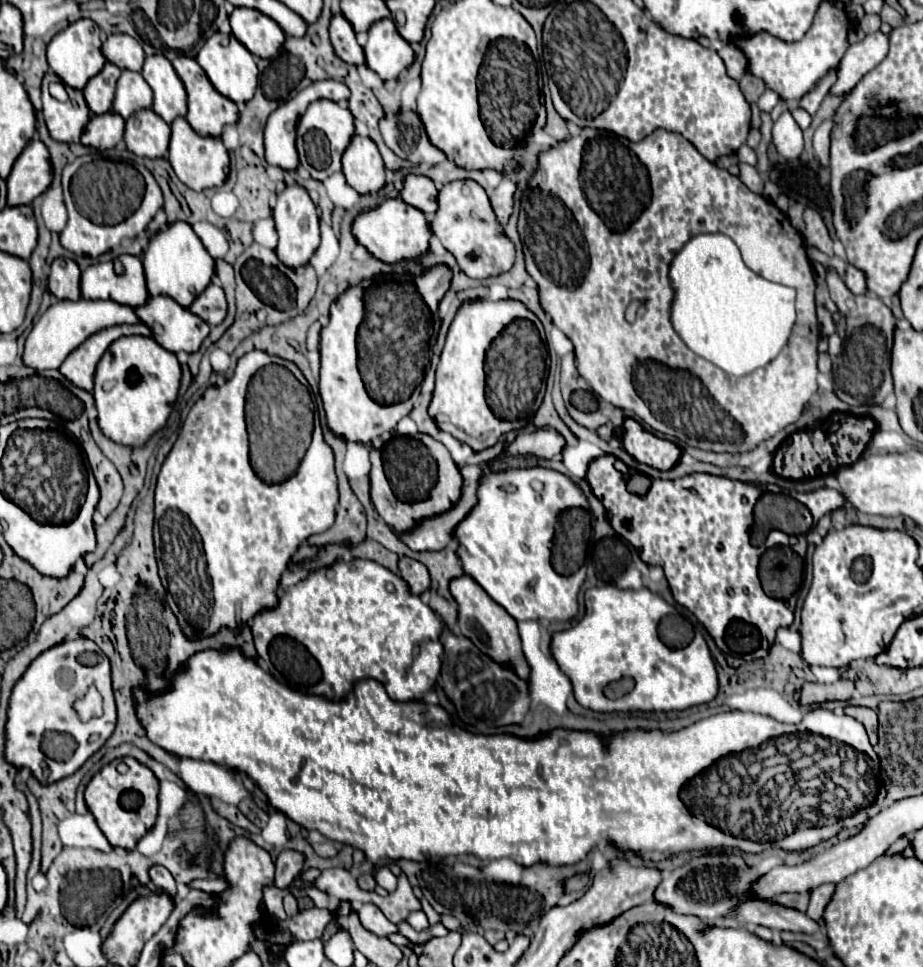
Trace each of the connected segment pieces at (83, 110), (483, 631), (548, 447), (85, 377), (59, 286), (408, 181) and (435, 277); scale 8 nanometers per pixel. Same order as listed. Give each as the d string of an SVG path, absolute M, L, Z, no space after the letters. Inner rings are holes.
M49 71L43 79L43 115L51 137L59 143L79 143L79 137L89 123L89 107L81 91L67 87L69 99L65 103L57 101L49 93L49 83L55 81L55 75Z
M471 577L455 579L451 583L451 595L459 603L459 627L465 637L469 637L485 655L499 663L511 663L515 667L515 673L523 679L529 679L529 667L527 661L523 659L521 647L519 647L519 635L517 635L517 623L499 607Z
M537 431L533 435L519 433L513 443L505 447L497 457L523 457L535 455L539 459L551 459L555 453L561 453L565 439L557 431Z
M137 323L137 325L123 325L123 327L109 327L107 331L99 331L99 335L91 335L91 339L87 339L87 343L81 343L59 367L61 375L71 381L75 387L85 389L85 391L93 391L93 377L95 377L95 367L99 363L99 359L103 357L103 353L107 351L107 347L123 337L123 335L145 335L151 337L151 329L145 323Z
M59 257L51 263L49 291L57 299L69 299L69 301L81 299L81 293L79 293L79 267L77 267L75 261Z
M407 175L403 181L403 201L419 211L423 211L425 215L433 215L439 209L437 203L437 187L429 177L423 175Z
M435 267L429 273L425 273L419 279L410 280L410 278L400 278L400 283L411 284L415 287L415 291L421 295L425 307L431 311L431 315L435 317L437 313L437 305L444 297L445 291L449 289L449 281L451 281L451 271L447 271L445 267Z

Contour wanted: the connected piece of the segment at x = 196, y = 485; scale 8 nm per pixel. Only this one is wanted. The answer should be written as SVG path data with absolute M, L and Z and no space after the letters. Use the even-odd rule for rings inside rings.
M251 351L237 361L233 379L223 387L209 387L189 411L179 439L167 455L157 479L155 517L161 517L169 507L183 511L195 525L203 543L205 555L201 551L191 551L189 579L189 585L195 585L197 601L207 599L207 603L197 603L197 607L209 605L213 585L215 607L203 637L211 637L223 627L237 631L259 611L277 607L279 597L273 573L267 577L269 589L263 589L267 565L283 565L285 573L297 547L311 535L325 533L335 521L339 497L337 479L333 451L325 445L323 433L315 433L311 451L307 451L307 459L303 459L303 467L299 467L299 475L287 479L283 487L263 487L263 483L251 475L251 467L247 467L249 443L243 417L245 391L255 371L275 361L277 357L273 355ZM241 585L243 589L239 589ZM241 591L251 591L253 595L249 595L247 601L237 601ZM237 603L243 605L239 607Z

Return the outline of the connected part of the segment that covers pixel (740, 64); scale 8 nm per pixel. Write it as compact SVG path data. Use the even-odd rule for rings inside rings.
M713 41L713 47L715 47L717 53L721 55L721 59L725 61L727 73L729 73L733 79L741 79L741 77L747 73L749 61L747 61L747 57L743 55L743 51L739 51L737 47L733 47L731 43L721 43L721 41Z

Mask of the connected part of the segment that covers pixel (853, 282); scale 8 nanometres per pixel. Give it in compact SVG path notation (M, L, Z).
M853 265L847 267L847 275L845 275L845 283L847 287L855 293L855 295L865 295L867 293L867 279L865 273Z

